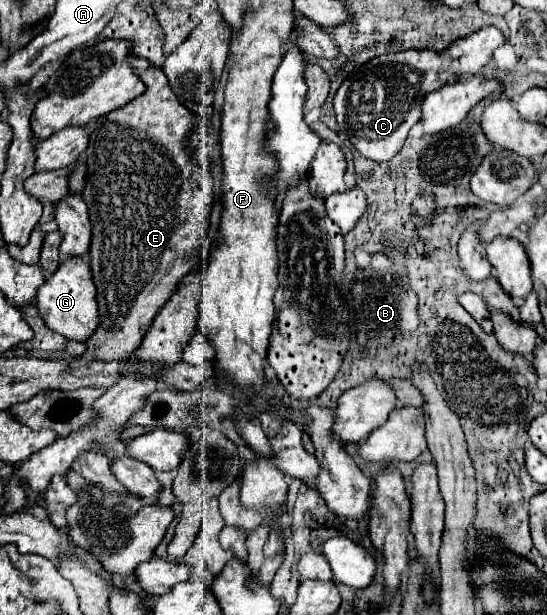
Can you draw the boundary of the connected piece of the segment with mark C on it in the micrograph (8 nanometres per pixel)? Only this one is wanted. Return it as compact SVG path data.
M495 27L459 39L449 51L401 51L379 55L353 71L337 91L335 113L341 131L349 137L355 149L373 161L389 161L401 151L409 129L421 119L423 97L441 89L451 79L461 75L475 75L493 57L493 51L505 43L505 37Z

